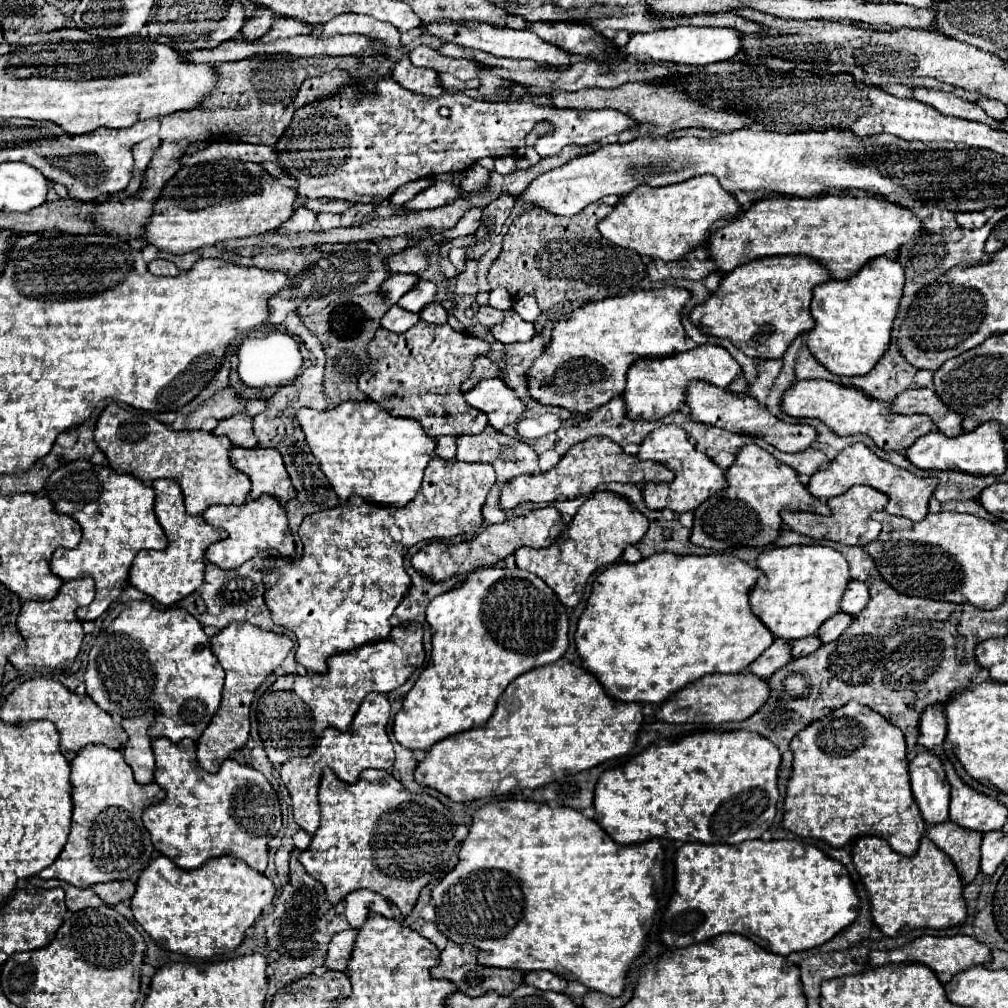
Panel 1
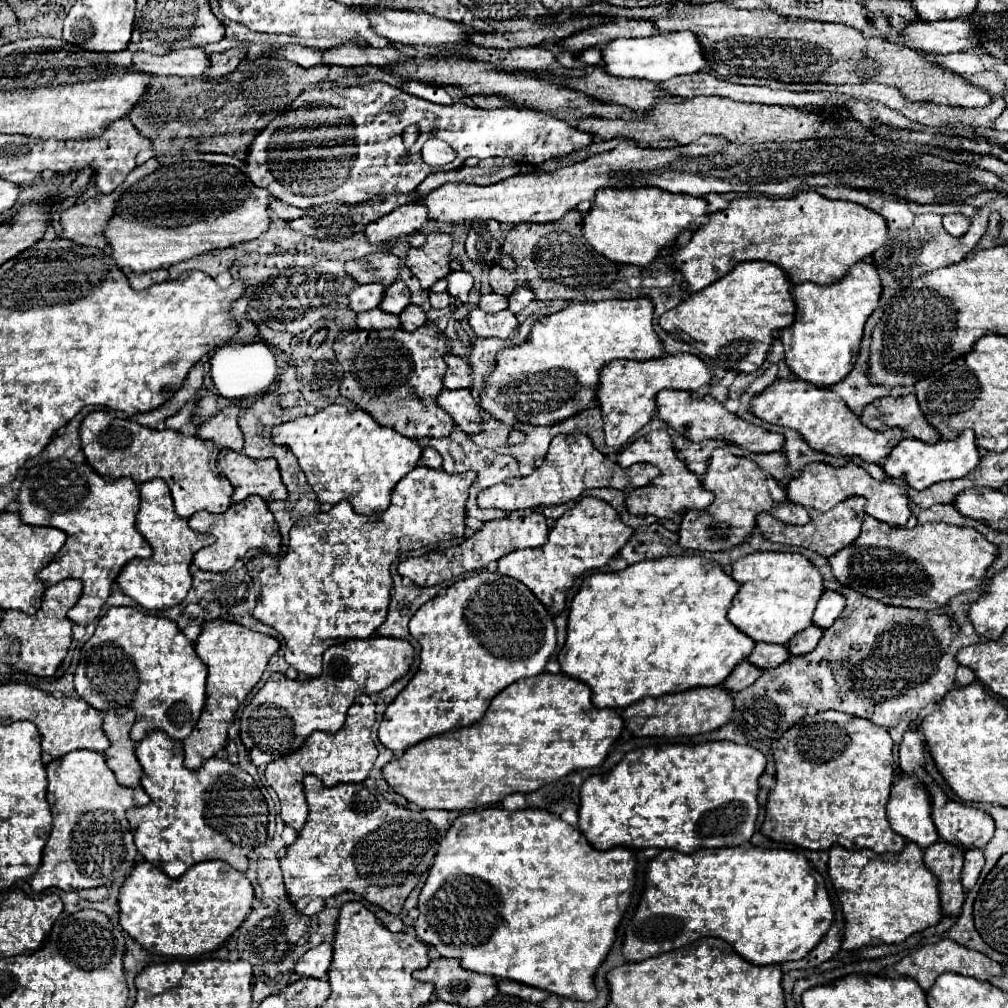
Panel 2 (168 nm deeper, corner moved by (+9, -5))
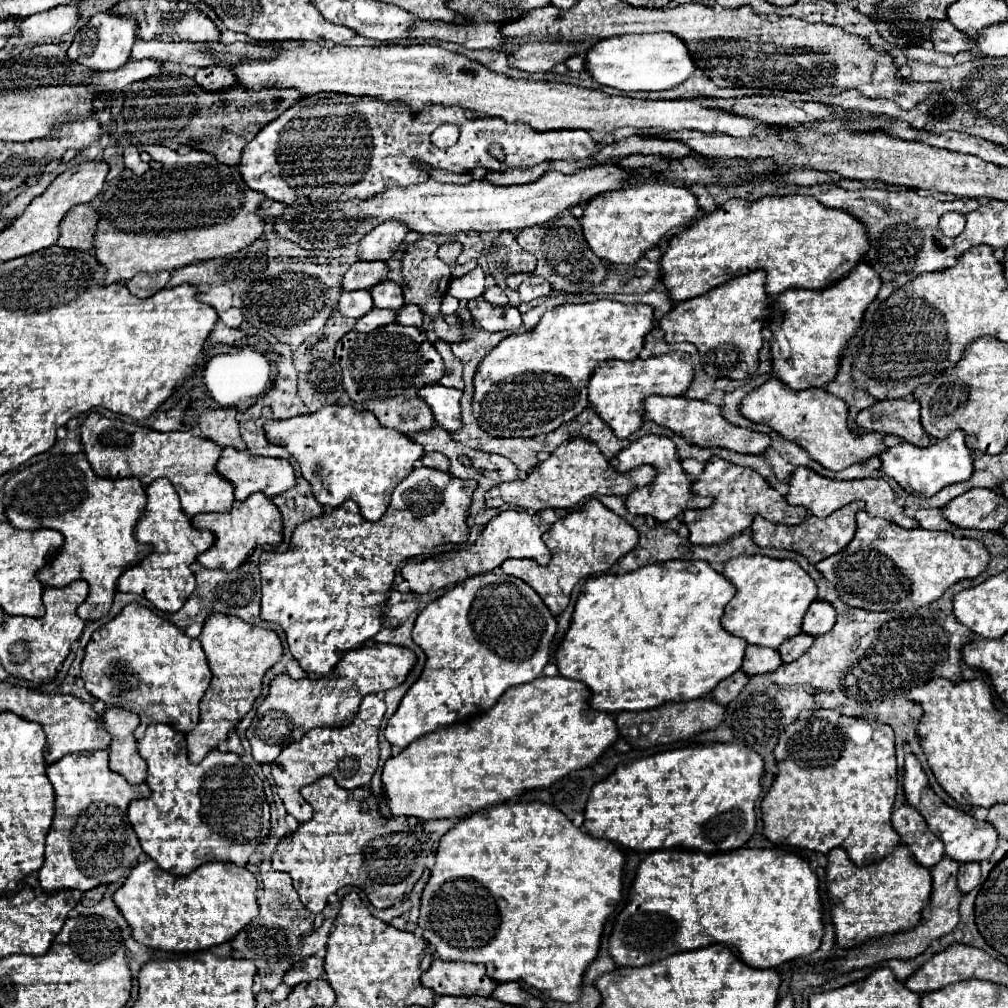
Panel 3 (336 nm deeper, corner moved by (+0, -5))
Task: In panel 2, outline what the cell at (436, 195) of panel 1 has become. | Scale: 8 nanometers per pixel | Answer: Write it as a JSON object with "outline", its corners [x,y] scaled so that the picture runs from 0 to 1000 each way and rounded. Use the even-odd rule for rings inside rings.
{"outline":[[[409,201],[409,203],[399,203],[393,205],[387,213],[381,213],[379,217],[373,217],[361,227],[361,233],[365,241],[375,243],[375,241],[385,241],[385,239],[395,239],[397,235],[403,235],[411,229],[415,229],[423,221],[423,205]]]}

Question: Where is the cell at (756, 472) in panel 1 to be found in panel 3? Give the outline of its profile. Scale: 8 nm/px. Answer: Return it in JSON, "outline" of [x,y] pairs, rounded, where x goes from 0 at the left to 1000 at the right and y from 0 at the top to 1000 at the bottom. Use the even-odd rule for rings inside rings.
{"outline":[[[707,453],[701,457],[699,467],[688,477],[688,487],[691,491],[709,493],[709,499],[705,503],[678,509],[678,517],[684,523],[684,537],[688,541],[699,541],[699,543],[717,541],[731,529],[737,529],[739,525],[743,525],[749,511],[755,511],[763,517],[785,521],[785,523],[797,519],[801,511],[799,503],[783,501],[781,495],[771,485],[765,485],[763,479],[749,465],[723,459],[715,453]]]}

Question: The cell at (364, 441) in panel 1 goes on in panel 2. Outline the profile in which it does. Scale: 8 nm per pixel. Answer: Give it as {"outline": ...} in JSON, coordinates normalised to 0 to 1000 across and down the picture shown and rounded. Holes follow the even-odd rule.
{"outline":[[[325,402],[312,412],[274,422],[270,426],[270,438],[272,441],[286,443],[294,451],[317,499],[333,501],[343,495],[357,511],[381,509],[387,501],[391,481],[415,461],[419,451],[419,443],[413,438],[371,420],[359,406],[339,402]]]}

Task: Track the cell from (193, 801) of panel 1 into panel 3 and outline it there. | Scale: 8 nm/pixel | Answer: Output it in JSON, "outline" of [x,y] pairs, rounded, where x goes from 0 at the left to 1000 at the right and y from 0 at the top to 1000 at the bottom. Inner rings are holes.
{"outline":[[[150,717],[144,725],[144,731],[136,735],[136,743],[148,761],[144,777],[152,785],[148,793],[130,795],[128,799],[128,814],[142,844],[170,868],[186,868],[207,854],[229,854],[237,860],[243,860],[249,846],[269,826],[267,797],[263,793],[261,775],[257,769],[233,747],[219,747],[217,743],[209,745],[197,759],[188,757],[184,729],[166,717]]]}

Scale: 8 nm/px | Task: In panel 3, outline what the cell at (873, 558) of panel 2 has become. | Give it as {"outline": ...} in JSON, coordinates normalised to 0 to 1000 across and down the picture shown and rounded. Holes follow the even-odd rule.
{"outline":[[[858,507],[850,509],[850,529],[846,537],[826,553],[811,559],[811,564],[824,574],[834,594],[844,602],[856,602],[862,606],[896,606],[910,604],[914,600],[924,600],[932,594],[943,580],[953,574],[965,574],[977,566],[983,551],[979,543],[969,535],[949,535],[941,527],[922,527],[922,525],[896,525],[880,515],[862,513]]]}

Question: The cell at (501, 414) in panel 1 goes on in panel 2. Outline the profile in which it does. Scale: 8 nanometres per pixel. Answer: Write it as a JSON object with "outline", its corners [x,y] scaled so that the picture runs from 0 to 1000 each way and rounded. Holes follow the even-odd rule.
{"outline":[[[438,386],[433,400],[435,400],[435,404],[438,404],[446,410],[450,420],[462,432],[470,432],[478,426],[476,404],[472,402],[472,398],[470,398],[470,394],[466,392],[464,386],[452,386],[452,388]]]}

